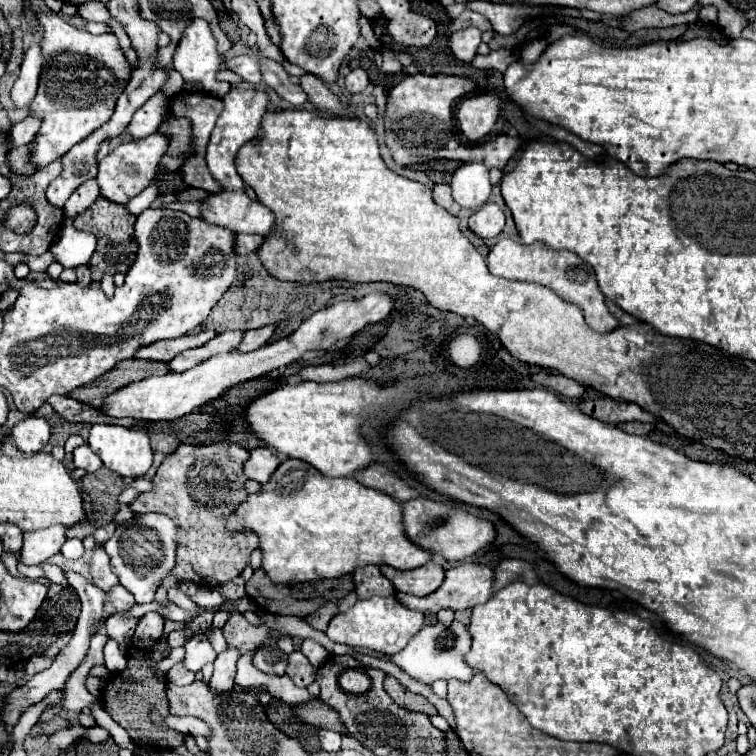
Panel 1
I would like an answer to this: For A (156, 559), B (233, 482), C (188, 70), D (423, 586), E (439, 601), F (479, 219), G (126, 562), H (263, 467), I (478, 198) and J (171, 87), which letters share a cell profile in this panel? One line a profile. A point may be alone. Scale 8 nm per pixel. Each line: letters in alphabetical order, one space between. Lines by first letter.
A G
B
C
D
E
F
H
I
J

